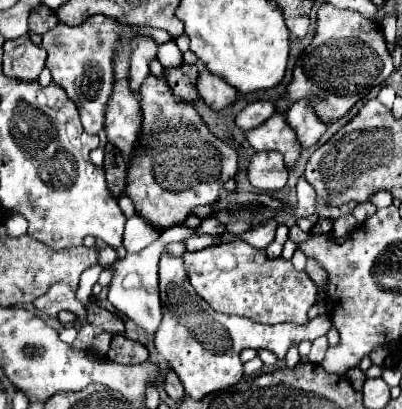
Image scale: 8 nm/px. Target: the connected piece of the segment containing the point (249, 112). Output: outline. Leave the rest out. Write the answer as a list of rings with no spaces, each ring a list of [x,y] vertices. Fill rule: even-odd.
[[[263,100],[263,102],[253,102],[253,104],[249,104],[249,106],[245,106],[239,114],[237,114],[237,126],[241,128],[241,130],[253,130],[253,128],[257,128],[257,126],[261,126],[261,122],[265,122],[267,118],[271,118],[275,114],[275,106],[271,104],[271,102],[267,102],[267,100]]]

